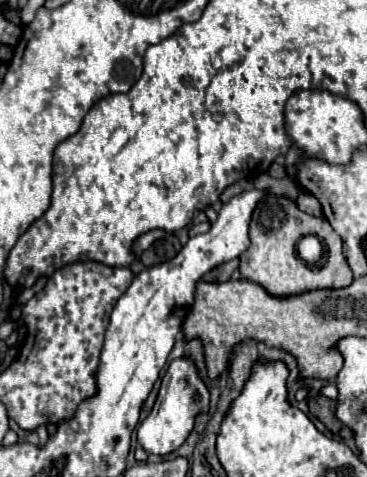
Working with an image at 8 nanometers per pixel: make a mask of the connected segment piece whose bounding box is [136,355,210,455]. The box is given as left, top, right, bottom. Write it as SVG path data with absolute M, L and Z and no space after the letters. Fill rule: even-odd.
M182 355L178 359L174 359L166 371L166 375L162 377L162 385L160 385L160 393L158 399L154 403L154 409L150 411L150 415L138 425L138 443L154 455L168 455L172 451L176 451L192 433L194 429L194 421L198 413L208 413L210 409L210 393L208 387L204 385L204 381L198 375L198 367L196 361L190 359L188 355Z

